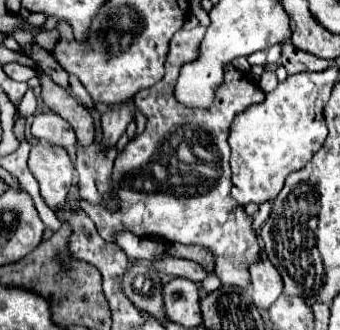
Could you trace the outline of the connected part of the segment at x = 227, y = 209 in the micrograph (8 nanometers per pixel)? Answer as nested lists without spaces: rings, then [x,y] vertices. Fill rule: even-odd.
[[[196,26],[192,30],[188,30],[188,28],[178,30],[170,40],[170,50],[168,50],[168,56],[164,62],[164,68],[166,68],[164,78],[158,84],[144,88],[134,96],[134,104],[146,114],[148,124],[146,124],[146,130],[136,140],[126,144],[124,152],[118,154],[118,158],[114,162],[112,180],[114,180],[114,192],[116,192],[118,204],[120,204],[118,212],[108,212],[106,208],[86,204],[84,200],[80,202],[80,206],[92,218],[98,234],[104,240],[112,240],[112,236],[120,230],[130,230],[132,234],[136,234],[140,238],[162,238],[170,244],[180,242],[186,246],[202,246],[214,254],[214,274],[220,278],[222,284],[248,288],[248,284],[250,284],[248,268],[254,262],[262,260],[262,250],[256,242],[256,232],[252,228],[252,216],[248,216],[244,212],[244,208],[230,196],[230,188],[232,188],[230,162],[228,162],[230,146],[226,140],[228,140],[232,120],[238,114],[242,114],[248,106],[260,104],[264,100],[264,92],[256,84],[250,84],[242,72],[238,72],[234,66],[230,66],[230,68],[226,68],[224,84],[222,84],[222,88],[218,88],[216,100],[208,110],[192,110],[192,108],[182,108],[182,104],[176,104],[176,100],[172,96],[174,80],[178,78],[180,66],[186,60],[194,60],[194,56],[198,56],[198,42],[202,40],[204,32],[206,32],[204,26]]]

